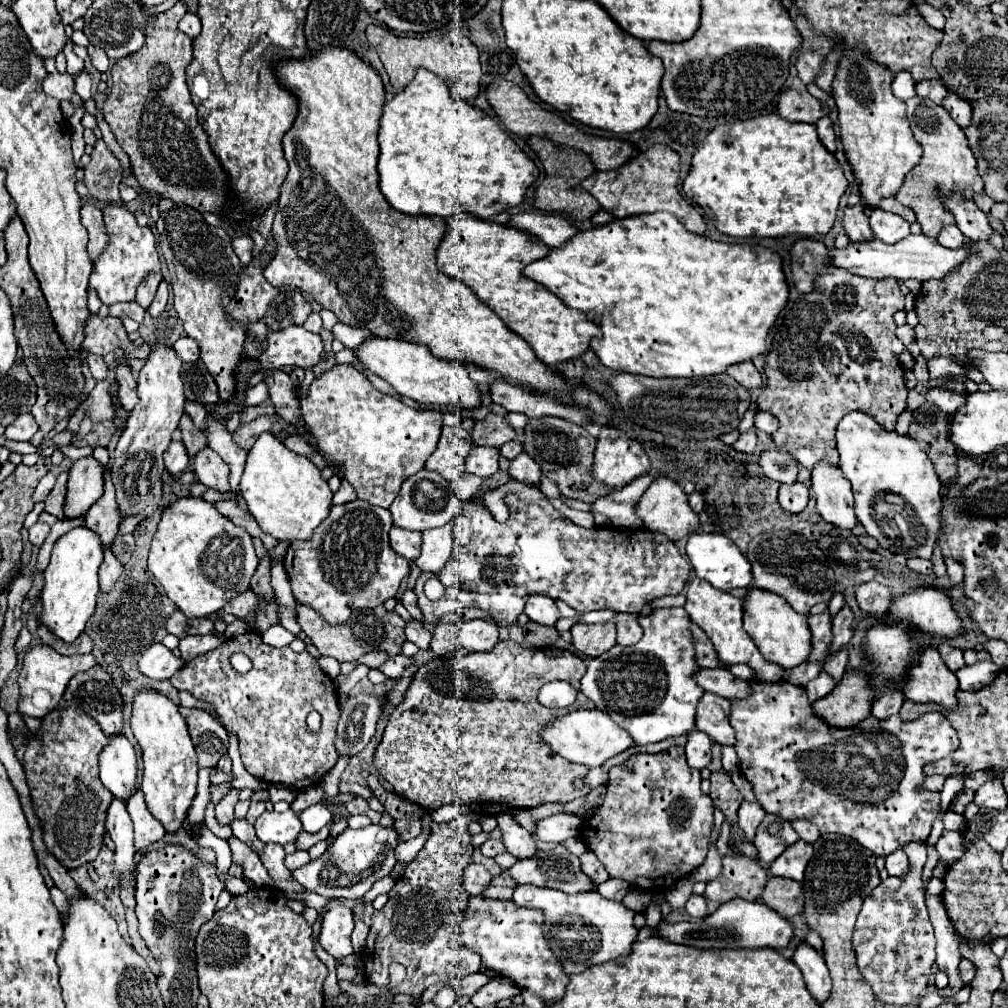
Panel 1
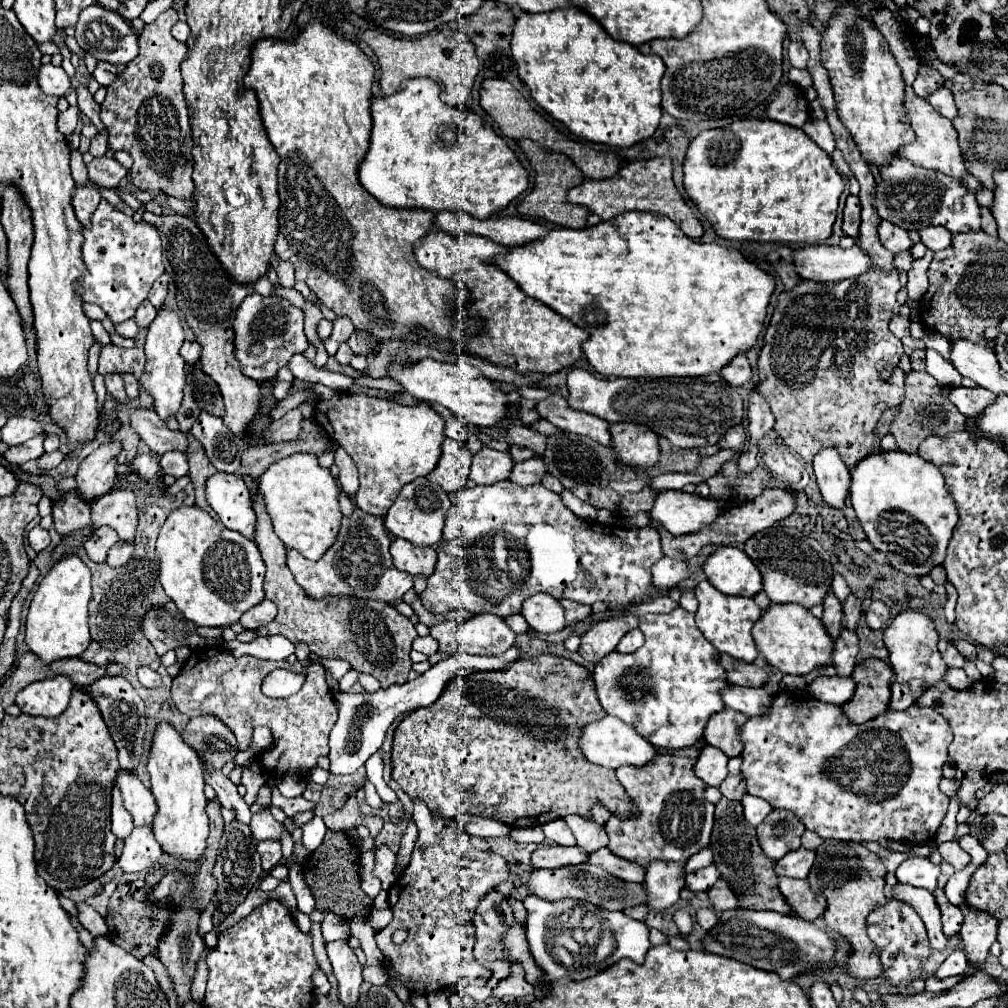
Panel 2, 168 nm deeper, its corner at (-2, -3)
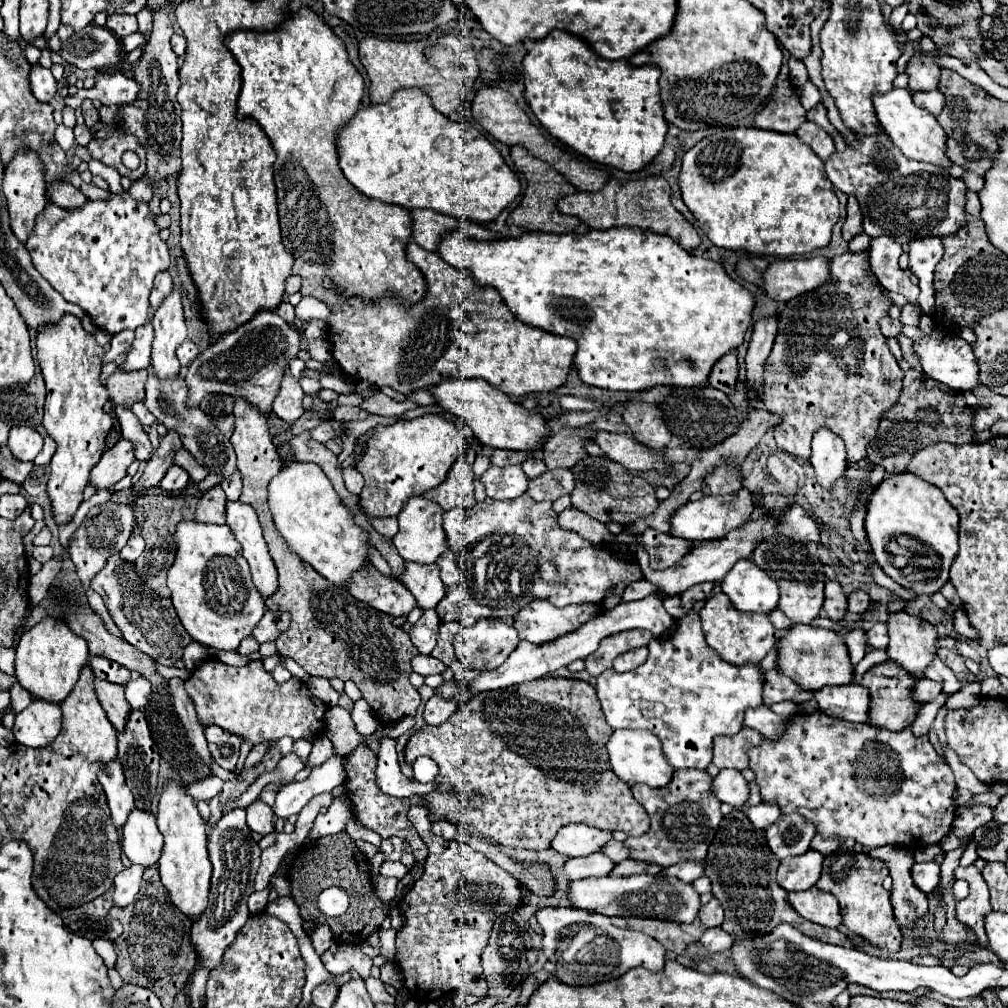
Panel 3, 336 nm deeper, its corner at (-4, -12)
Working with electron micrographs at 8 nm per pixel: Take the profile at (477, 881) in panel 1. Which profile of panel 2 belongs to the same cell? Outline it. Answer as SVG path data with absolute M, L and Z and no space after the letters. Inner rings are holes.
M497 890L489 892L481 902L473 918L475 924L475 960L491 970L489 986L497 986L503 978L509 976L511 964L501 960L501 936L515 924L513 910L503 894Z

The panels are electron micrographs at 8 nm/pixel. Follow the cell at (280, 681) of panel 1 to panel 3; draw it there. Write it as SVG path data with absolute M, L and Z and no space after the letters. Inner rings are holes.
M207 659L185 681L185 691L191 697L203 727L215 723L221 729L251 741L253 745L265 743L265 739L279 739L281 735L315 743L315 739L325 731L323 719L327 705L313 697L307 685L297 677L291 677L287 683L279 685L271 673L263 669L261 661L249 661L243 667L231 667L219 659Z

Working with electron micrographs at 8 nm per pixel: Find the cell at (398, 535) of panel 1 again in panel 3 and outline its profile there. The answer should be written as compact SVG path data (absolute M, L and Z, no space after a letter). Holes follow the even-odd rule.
M405 563L405 571L399 575L399 581L415 595L417 607L435 609L437 603L445 597L445 585L439 577L439 567L435 563Z

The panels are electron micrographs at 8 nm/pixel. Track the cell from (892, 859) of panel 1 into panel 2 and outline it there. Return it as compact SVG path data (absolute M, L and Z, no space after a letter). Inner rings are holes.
M911 856L907 858L895 872L897 880L909 886L919 886L919 888L927 888L933 893L938 888L939 866L931 864L929 858L917 858Z

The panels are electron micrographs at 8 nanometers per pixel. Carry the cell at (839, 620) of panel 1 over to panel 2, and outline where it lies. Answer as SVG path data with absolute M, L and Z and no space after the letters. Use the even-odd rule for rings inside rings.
M849 594L847 600L843 602L843 618L845 618L845 628L855 630L857 620L861 618L861 600L857 600L855 594Z

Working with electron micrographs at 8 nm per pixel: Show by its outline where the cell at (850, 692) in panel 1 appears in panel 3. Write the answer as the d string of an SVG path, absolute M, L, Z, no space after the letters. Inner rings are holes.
M885 661L871 667L863 677L861 685L871 691L871 709L869 709L869 725L885 727L885 729L903 729L903 725L911 725L919 711L919 705L911 697L911 687L915 677L907 677L895 661Z

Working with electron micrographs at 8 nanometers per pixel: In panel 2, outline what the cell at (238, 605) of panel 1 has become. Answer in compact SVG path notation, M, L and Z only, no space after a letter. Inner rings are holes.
M263 600L259 606L251 608L241 616L241 626L245 630L257 630L275 620L275 616L277 616L277 606L271 600Z

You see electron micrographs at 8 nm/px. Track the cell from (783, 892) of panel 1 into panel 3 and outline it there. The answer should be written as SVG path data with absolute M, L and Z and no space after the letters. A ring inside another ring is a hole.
M811 887L807 891L791 891L789 901L793 909L807 921L823 925L823 927L839 927L841 915L839 905L831 893L823 893L817 887Z

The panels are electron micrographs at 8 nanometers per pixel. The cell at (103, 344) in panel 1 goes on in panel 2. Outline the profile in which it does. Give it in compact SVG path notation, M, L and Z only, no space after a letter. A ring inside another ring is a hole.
M103 346L99 356L99 374L133 374L135 378L141 378L145 368L145 352L143 350L125 350L119 346Z

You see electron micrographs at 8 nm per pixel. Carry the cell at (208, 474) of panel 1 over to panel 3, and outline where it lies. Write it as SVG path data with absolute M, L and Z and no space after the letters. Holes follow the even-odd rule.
M227 501L225 517L227 517L227 525L231 527L235 539L241 543L243 557L247 559L251 567L251 575L255 579L257 589L267 599L271 593L275 593L277 573L271 561L271 555L267 551L255 509L247 503Z

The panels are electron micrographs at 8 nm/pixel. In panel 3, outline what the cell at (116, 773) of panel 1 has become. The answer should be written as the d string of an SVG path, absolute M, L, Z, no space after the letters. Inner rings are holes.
M133 809L127 825L123 827L123 853L131 863L153 867L159 861L163 835L151 811Z

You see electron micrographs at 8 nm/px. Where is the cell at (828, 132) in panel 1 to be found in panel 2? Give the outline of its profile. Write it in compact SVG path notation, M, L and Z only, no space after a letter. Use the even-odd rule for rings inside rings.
M809 118L809 120L805 122L805 128L803 128L803 130L807 132L807 136L809 136L817 146L821 146L827 154L833 154L833 150L835 150L835 140L833 140L833 132L831 132L827 120Z

